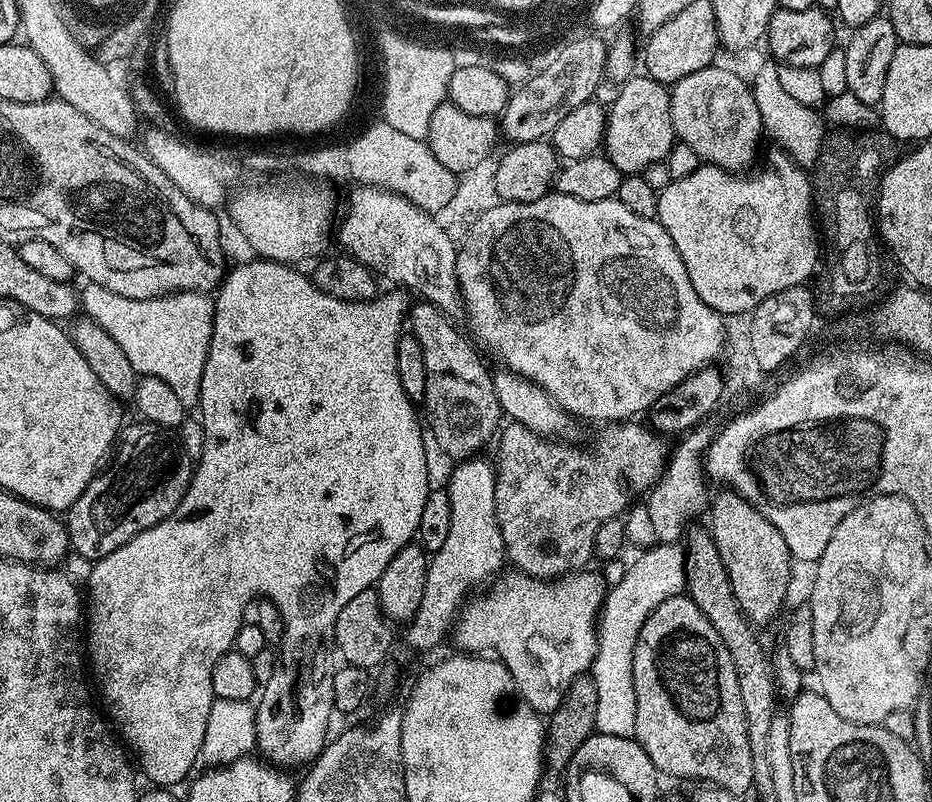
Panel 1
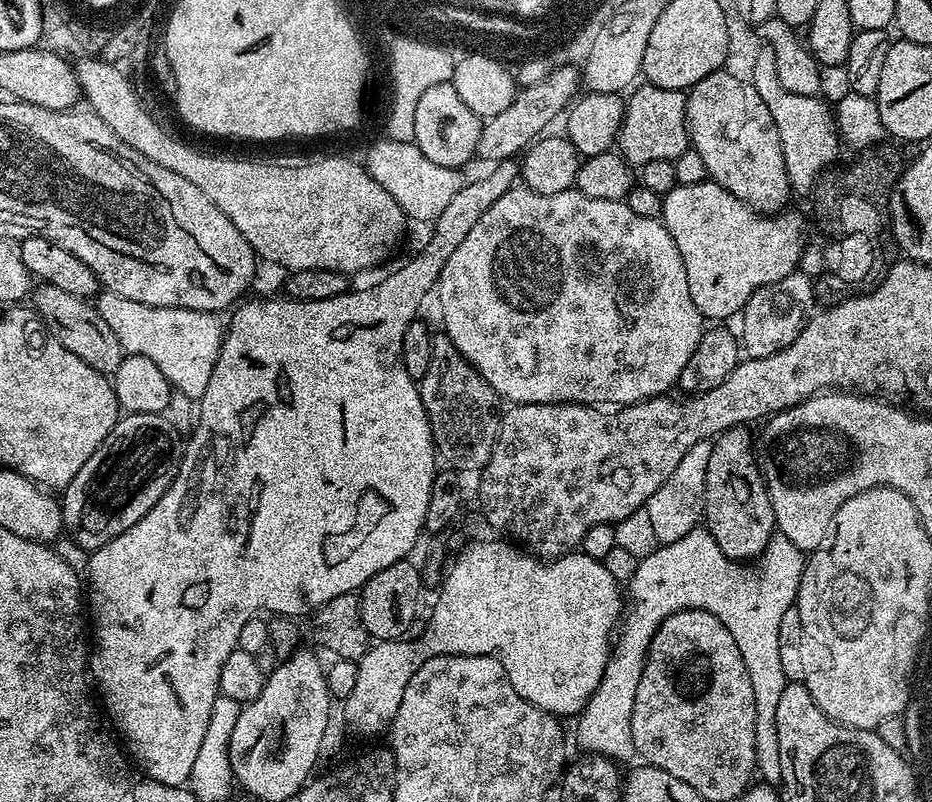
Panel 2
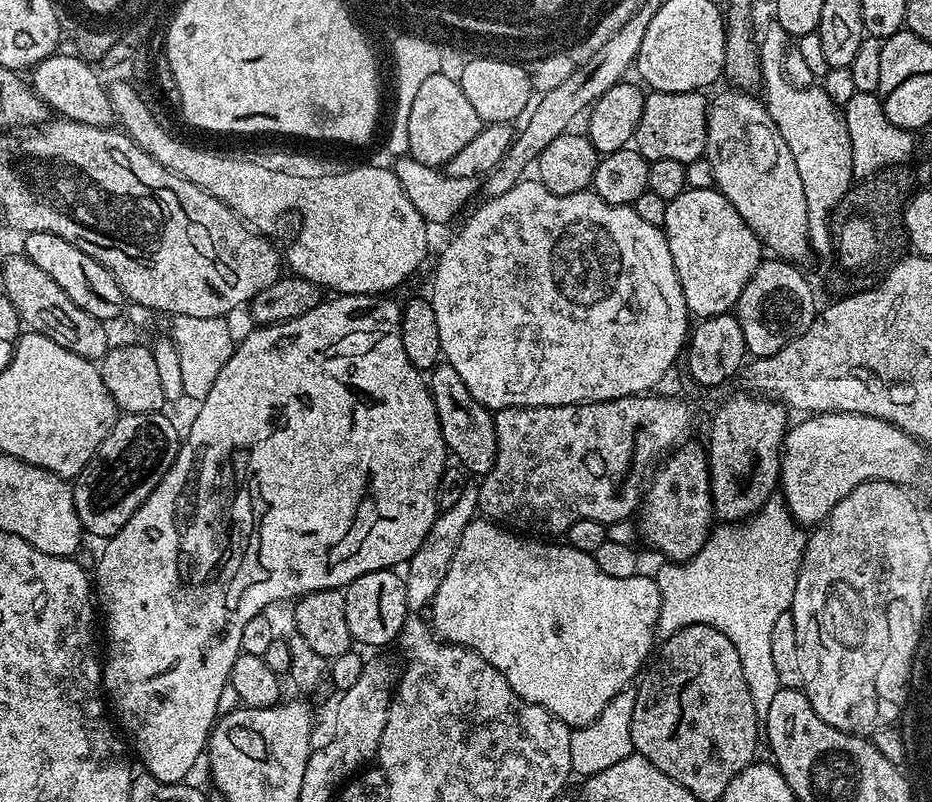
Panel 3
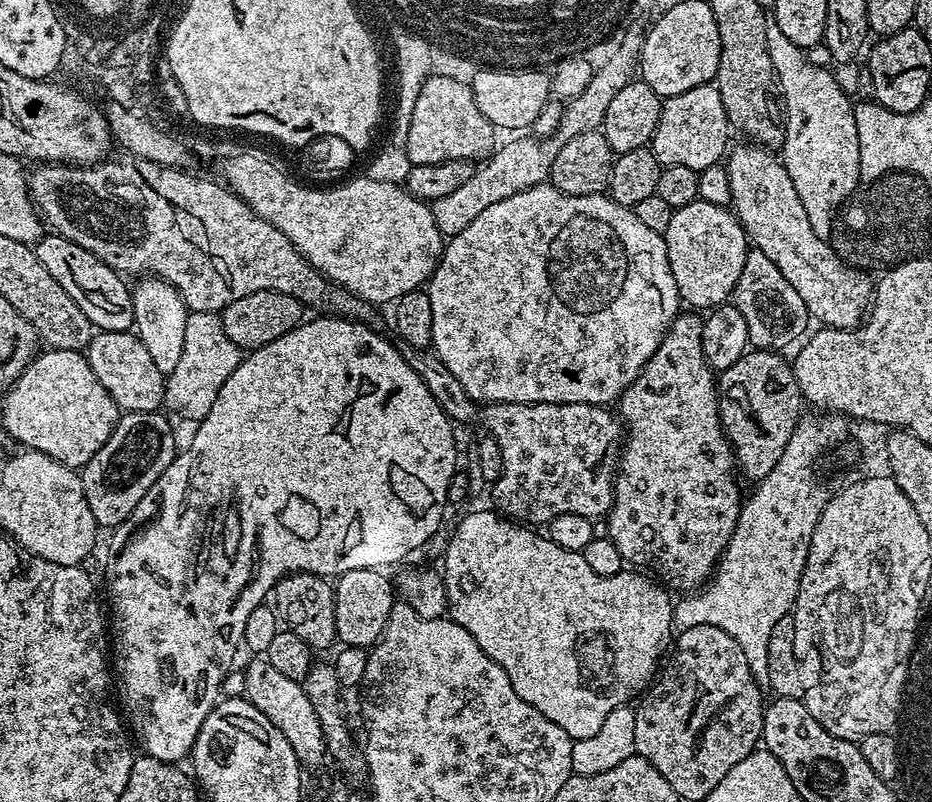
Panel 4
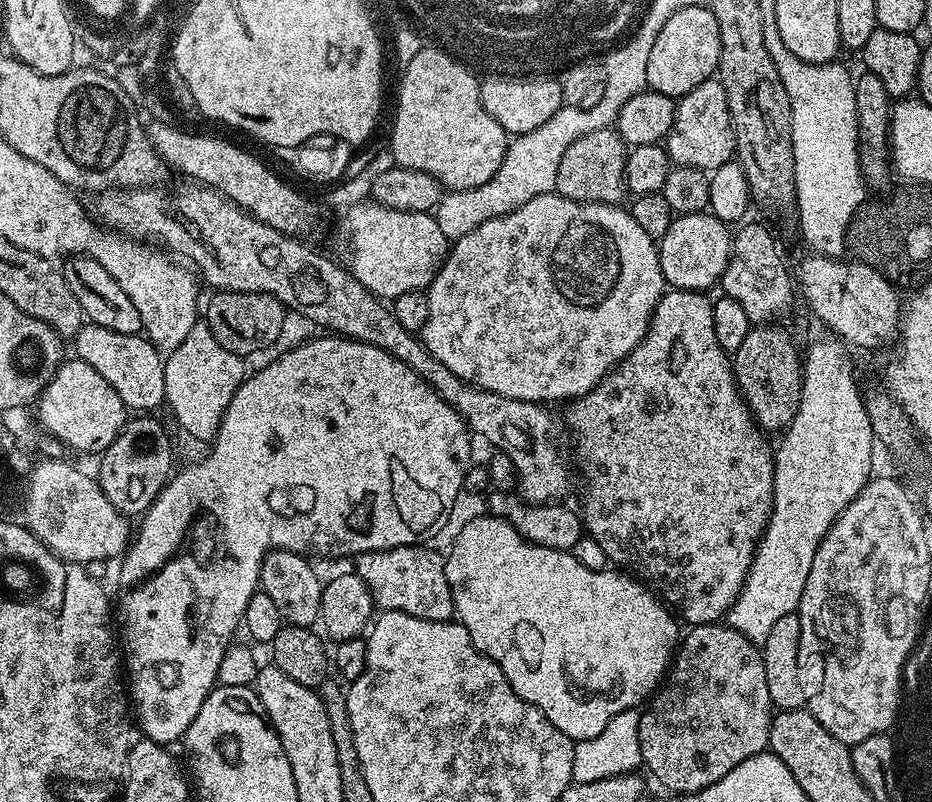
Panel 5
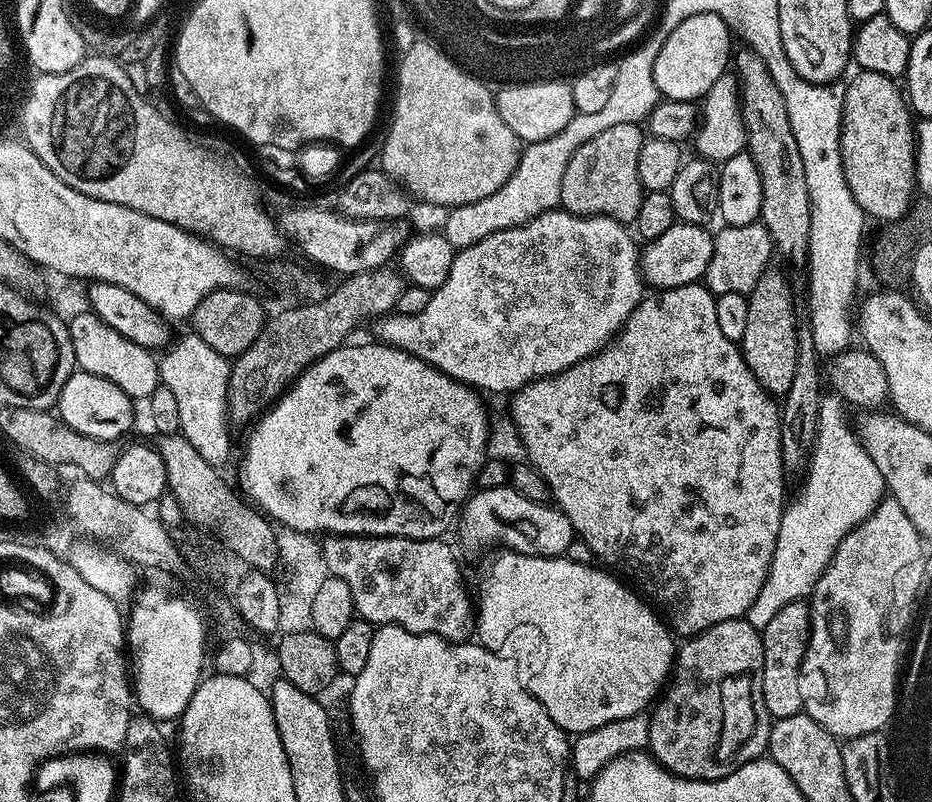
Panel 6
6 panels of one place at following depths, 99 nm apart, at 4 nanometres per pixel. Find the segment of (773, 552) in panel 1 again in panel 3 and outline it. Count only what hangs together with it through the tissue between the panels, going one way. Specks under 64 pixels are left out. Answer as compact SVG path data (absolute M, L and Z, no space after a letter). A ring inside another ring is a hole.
M743 391L736 392L729 400L721 402L720 409L713 414L712 425L708 428L706 451L708 481L712 484L712 511L724 522L749 520L754 513L762 510L766 501L773 499L780 482L780 449L784 446L784 435L790 427L789 409L779 400Z

